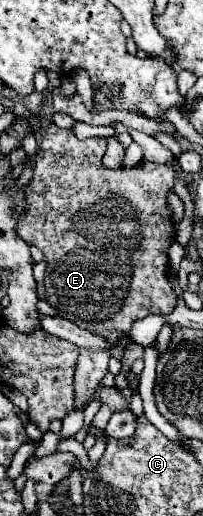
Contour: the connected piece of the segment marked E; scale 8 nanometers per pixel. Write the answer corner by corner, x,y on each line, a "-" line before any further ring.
54,122
44,130
40,144
38,144
38,152
34,156
34,176
30,180
30,184
24,190
24,200
26,200
26,208
22,218
18,220
18,236
26,242
26,244
34,244
42,250
44,260
46,260
46,276
44,276
44,288
46,288
46,302
58,312
58,316
62,318
70,318
74,324
106,338
106,342
112,346
114,342
118,342
120,336
126,336
132,328
132,324
140,318
146,318
150,314
170,314
176,306
176,294
170,288
170,282
166,278
168,272
168,246
174,240
174,228
172,228
172,220
170,220
170,210
166,204
166,192
172,190
174,186
174,174
176,170
172,166
164,166
164,164
154,164
154,162
140,162
134,168
118,168
118,170
108,170
100,164
102,156
106,152
106,140
104,138
86,138
80,140
76,138
74,130
66,130
56,126

